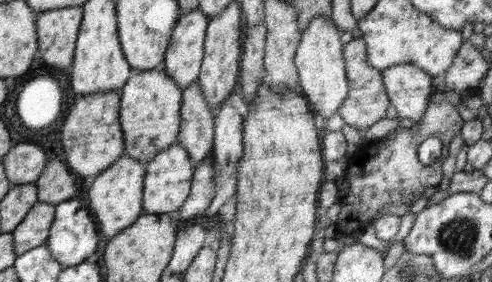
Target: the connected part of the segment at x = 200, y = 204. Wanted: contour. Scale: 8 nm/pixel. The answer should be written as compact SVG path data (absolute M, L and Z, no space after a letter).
M208 155L194 168L191 189L180 210L180 225L189 224L189 220L200 216L210 206L216 194L212 157Z

